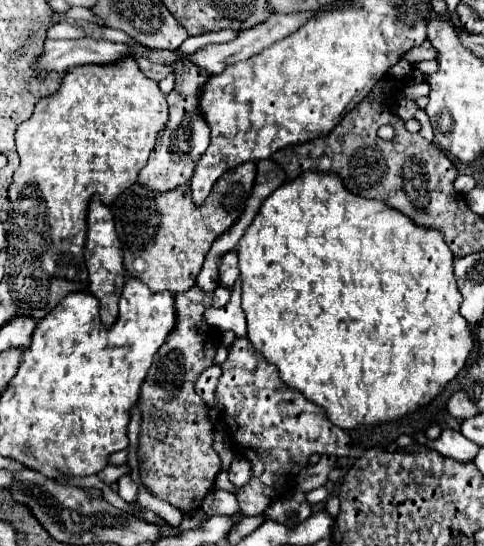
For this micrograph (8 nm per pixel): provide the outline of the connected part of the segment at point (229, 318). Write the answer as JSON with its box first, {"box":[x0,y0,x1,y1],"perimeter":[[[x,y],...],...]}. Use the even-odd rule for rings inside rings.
{"box":[203,283,247,337],"perimeter":[[[239,283],[239,287],[233,287],[231,299],[227,301],[227,305],[223,309],[209,307],[203,317],[213,327],[231,329],[231,331],[235,331],[237,337],[243,337],[247,333],[247,325],[245,325],[245,315],[241,309],[241,283]]]}

